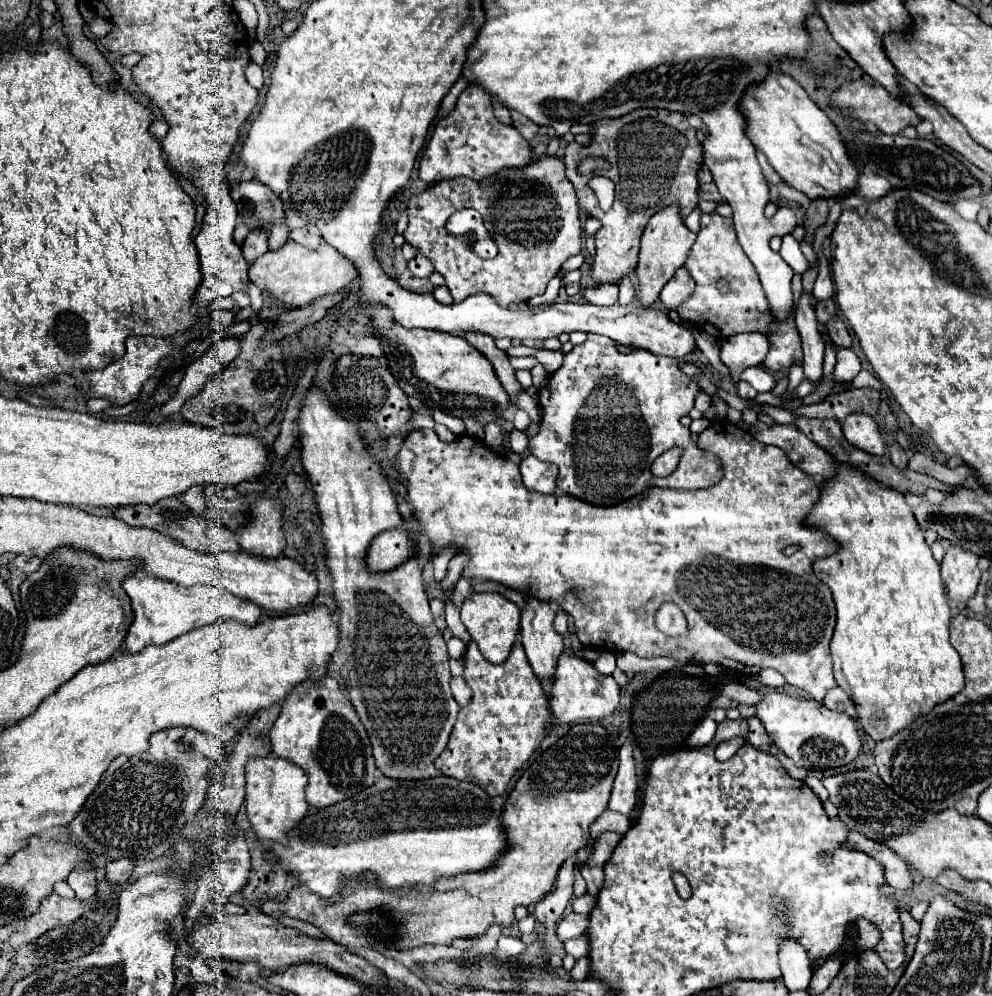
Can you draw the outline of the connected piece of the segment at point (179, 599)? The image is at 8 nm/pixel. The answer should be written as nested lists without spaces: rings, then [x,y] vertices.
[[[152,575],[128,577],[122,583],[122,587],[132,599],[132,609],[134,609],[134,623],[124,641],[128,653],[138,653],[146,645],[166,645],[168,641],[202,625],[212,625],[228,619],[234,619],[244,625],[256,625],[260,619],[260,607],[256,603],[238,599],[228,591],[216,587],[206,587],[206,585],[182,587],[178,583],[156,579]]]

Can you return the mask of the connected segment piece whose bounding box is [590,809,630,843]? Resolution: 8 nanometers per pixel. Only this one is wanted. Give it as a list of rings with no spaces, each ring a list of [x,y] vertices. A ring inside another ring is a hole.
[[[608,809],[590,825],[590,841],[594,843],[606,831],[614,831],[614,833],[624,835],[628,829],[630,829],[630,819],[622,813],[614,813]]]

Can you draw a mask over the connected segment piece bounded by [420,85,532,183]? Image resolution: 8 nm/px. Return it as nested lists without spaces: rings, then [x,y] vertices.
[[[470,85],[458,97],[456,107],[438,121],[428,147],[420,157],[420,179],[426,183],[470,177],[484,179],[496,175],[504,167],[522,167],[530,163],[528,141],[518,135],[514,125],[504,125],[492,115],[490,95],[476,85]]]

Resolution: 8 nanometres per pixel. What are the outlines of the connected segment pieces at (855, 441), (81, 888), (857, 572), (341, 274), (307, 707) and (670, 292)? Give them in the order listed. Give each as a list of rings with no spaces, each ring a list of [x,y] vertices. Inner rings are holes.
[[[848,415],[842,421],[844,437],[858,449],[870,453],[870,455],[884,455],[884,439],[878,431],[878,425],[870,419],[870,415]]]
[[[80,867],[78,871],[74,871],[74,875],[70,875],[68,885],[76,891],[76,897],[82,901],[94,901],[96,899],[96,877],[94,871],[86,871],[84,867]]]
[[[838,465],[838,475],[830,483],[824,483],[808,523],[832,535],[840,545],[836,555],[814,563],[814,573],[832,589],[838,611],[830,642],[834,678],[856,703],[860,713],[858,723],[864,733],[874,741],[890,739],[910,727],[920,715],[958,695],[966,685],[960,655],[950,645],[948,623],[952,613],[942,587],[940,563],[932,557],[924,541],[924,531],[914,519],[904,495],[896,489],[886,489],[882,483],[848,465]]]
[[[288,239],[280,249],[264,253],[250,265],[250,281],[260,289],[270,291],[272,295],[276,295],[276,299],[288,303],[290,307],[304,307],[326,293],[334,293],[350,285],[356,277],[358,277],[358,269],[354,267],[354,263],[344,255],[340,255],[326,241],[320,243],[320,249],[312,251]]]
[[[322,677],[318,681],[308,679],[294,687],[282,703],[280,717],[270,731],[270,741],[274,755],[298,765],[310,777],[306,801],[314,809],[326,809],[350,799],[376,781],[376,767],[370,755],[366,729],[350,699],[346,699],[346,693],[332,677]]]
[[[680,267],[674,277],[664,285],[662,293],[660,293],[660,301],[666,309],[676,309],[684,299],[688,299],[694,291],[694,279],[692,275]]]

